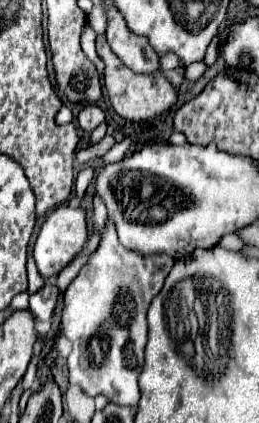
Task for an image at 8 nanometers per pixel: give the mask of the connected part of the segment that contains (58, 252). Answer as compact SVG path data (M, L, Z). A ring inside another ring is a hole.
M60 205L56 207L46 221L42 223L42 229L38 233L38 239L34 243L34 261L36 267L40 271L40 275L44 279L56 277L84 247L84 243L88 241L88 233L86 233L86 211L82 207L70 207L70 205Z

